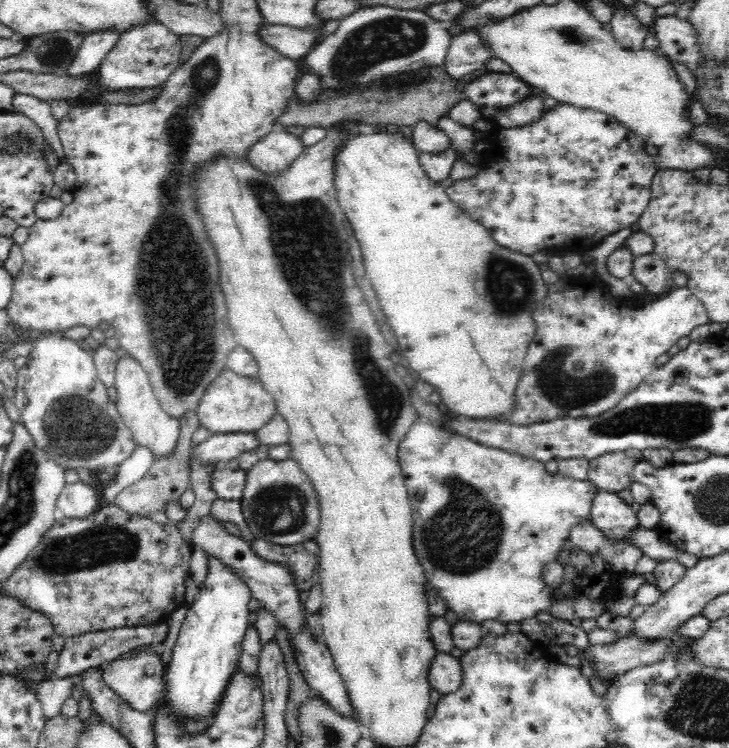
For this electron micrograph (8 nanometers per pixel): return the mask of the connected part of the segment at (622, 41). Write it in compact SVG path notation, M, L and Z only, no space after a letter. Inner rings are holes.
M620 5L612 15L610 24L615 41L629 51L638 52L644 49L643 42L648 36L648 29L644 27L634 15Z

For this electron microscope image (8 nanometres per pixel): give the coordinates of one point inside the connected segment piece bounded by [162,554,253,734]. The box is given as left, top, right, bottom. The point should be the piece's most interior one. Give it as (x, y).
(207, 652)

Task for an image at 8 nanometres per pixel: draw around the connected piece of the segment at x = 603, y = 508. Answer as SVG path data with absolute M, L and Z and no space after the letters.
M596 493L589 521L611 540L626 540L626 534L639 526L637 513L616 493Z

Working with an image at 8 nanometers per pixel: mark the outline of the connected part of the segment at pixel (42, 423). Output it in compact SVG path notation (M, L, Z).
M60 333L47 334L34 340L29 360L23 370L18 370L12 402L20 412L20 421L29 431L36 446L41 448L57 465L67 469L86 468L102 471L117 467L128 458L136 446L132 433L124 425L117 405L110 401L106 387L98 378L92 355L84 351L77 341L62 337Z

